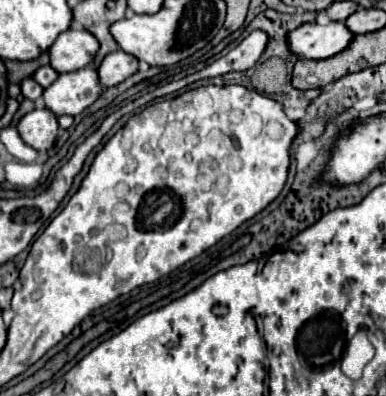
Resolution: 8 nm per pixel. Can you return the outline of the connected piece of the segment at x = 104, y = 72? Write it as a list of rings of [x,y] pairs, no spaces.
[[[114,50],[112,54],[106,54],[104,60],[98,66],[98,78],[104,88],[112,88],[120,82],[124,82],[128,76],[132,76],[138,70],[138,60],[130,54],[124,54],[122,50]]]

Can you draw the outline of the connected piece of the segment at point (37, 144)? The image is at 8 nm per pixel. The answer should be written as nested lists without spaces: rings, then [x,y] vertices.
[[[48,108],[32,110],[20,118],[18,132],[20,138],[34,150],[48,150],[56,140],[58,118]]]

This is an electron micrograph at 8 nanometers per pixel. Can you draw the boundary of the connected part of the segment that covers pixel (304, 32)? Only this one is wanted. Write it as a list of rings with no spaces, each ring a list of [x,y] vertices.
[[[310,22],[288,32],[288,50],[292,50],[300,60],[322,60],[342,52],[352,38],[354,34],[344,22]]]

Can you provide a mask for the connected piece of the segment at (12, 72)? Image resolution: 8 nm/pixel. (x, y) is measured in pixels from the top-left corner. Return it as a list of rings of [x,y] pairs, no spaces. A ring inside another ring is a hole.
[[[46,52],[40,54],[40,56],[34,58],[34,60],[28,60],[28,62],[4,60],[4,66],[6,66],[6,72],[8,72],[8,80],[14,82],[14,84],[20,84],[24,78],[30,78],[36,68],[46,66],[46,64],[48,64],[48,54],[46,54]]]

